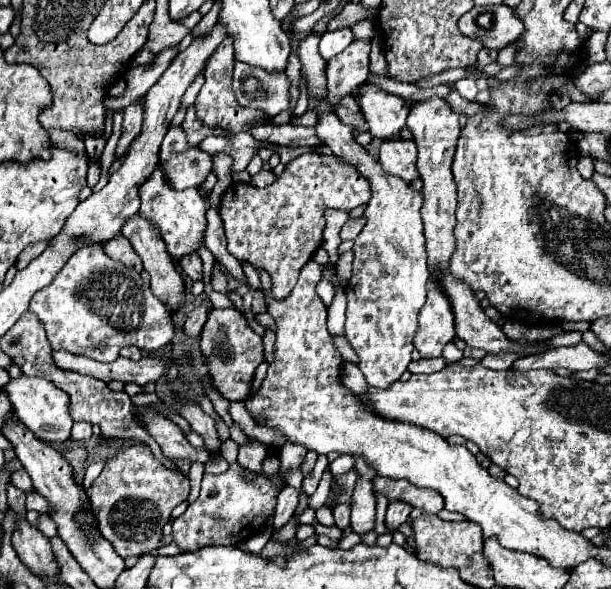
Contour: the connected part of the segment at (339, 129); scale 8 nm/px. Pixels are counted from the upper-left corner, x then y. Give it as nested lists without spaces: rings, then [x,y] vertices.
[[[310,33],[298,45],[302,61],[302,73],[308,79],[308,97],[316,101],[320,113],[316,135],[326,143],[336,157],[356,167],[356,171],[368,179],[372,197],[366,205],[366,227],[354,241],[354,269],[346,285],[346,339],[360,357],[360,371],[368,383],[376,389],[386,389],[396,383],[410,363],[414,351],[412,339],[418,329],[418,313],[426,303],[426,247],[424,247],[424,225],[420,217],[422,193],[414,191],[410,183],[396,175],[386,175],[380,163],[366,153],[352,137],[352,127],[344,125],[334,113],[326,111],[328,89],[326,89],[326,61],[318,53],[320,35]]]

